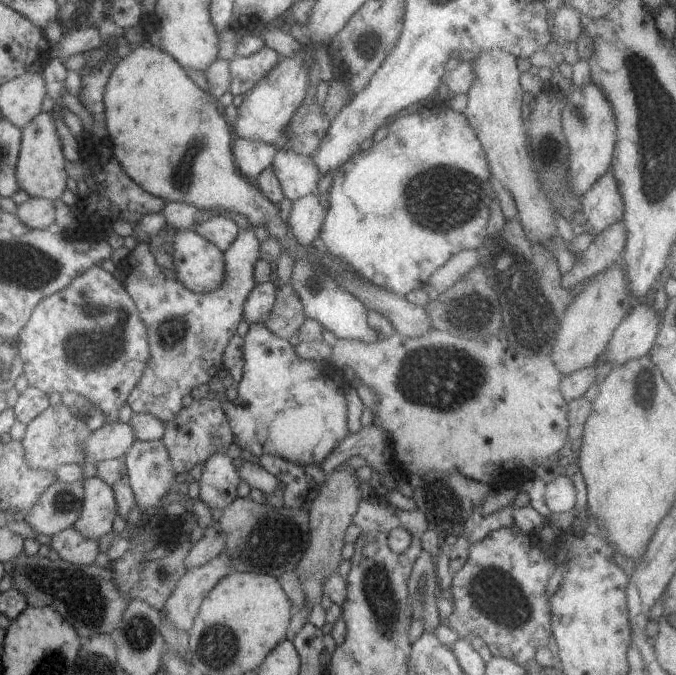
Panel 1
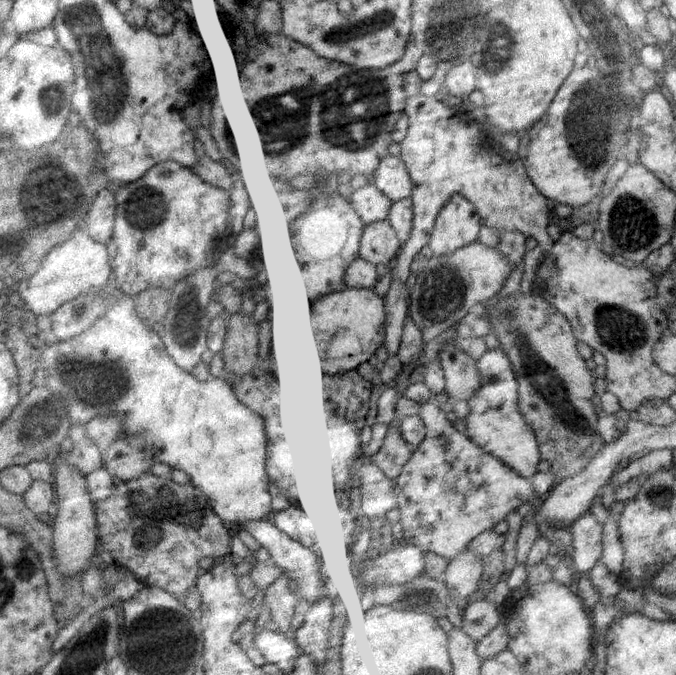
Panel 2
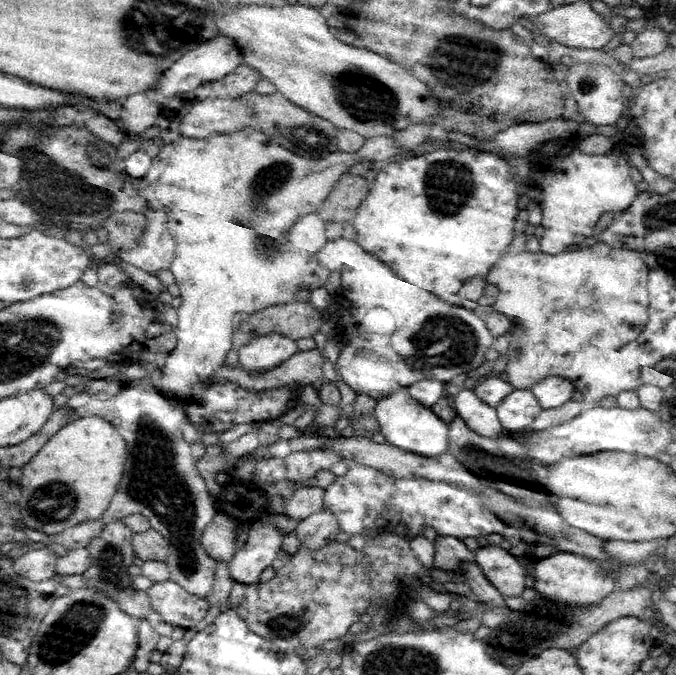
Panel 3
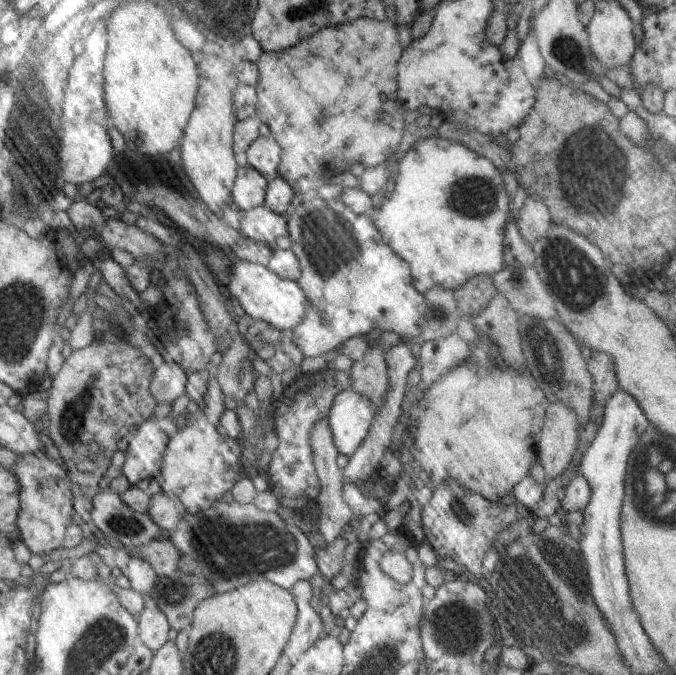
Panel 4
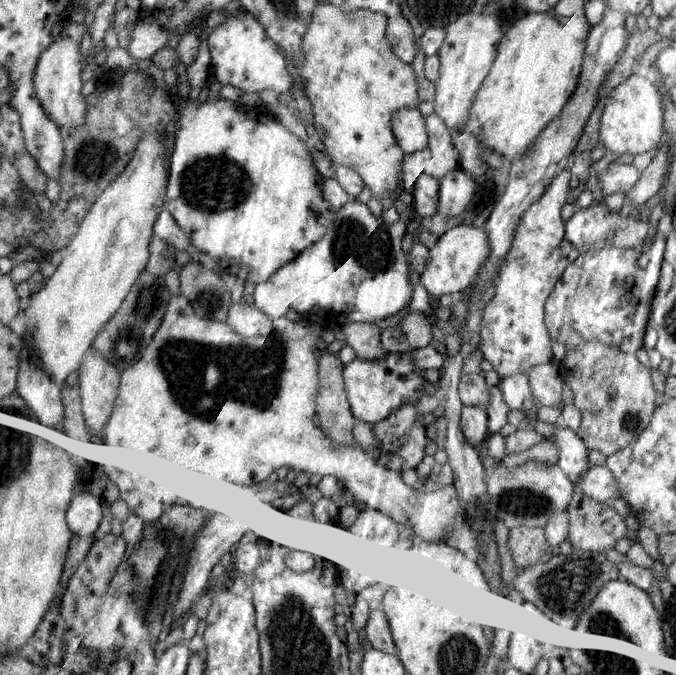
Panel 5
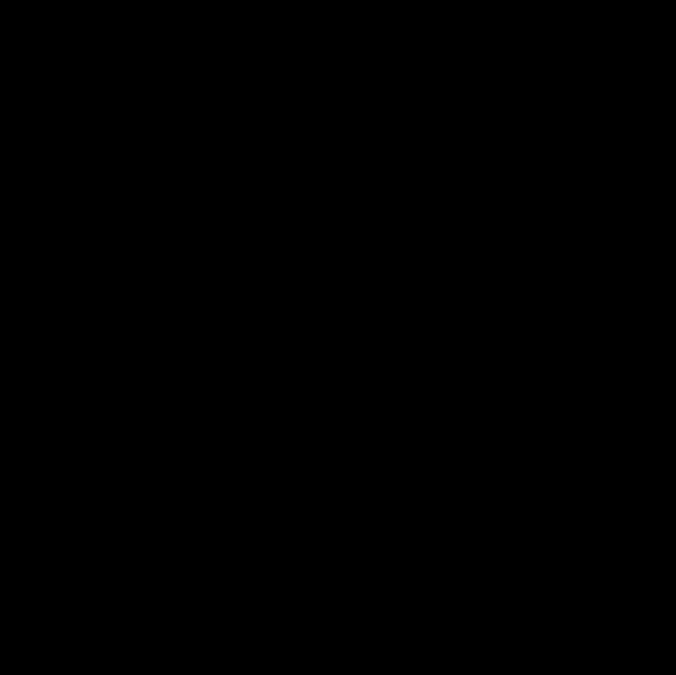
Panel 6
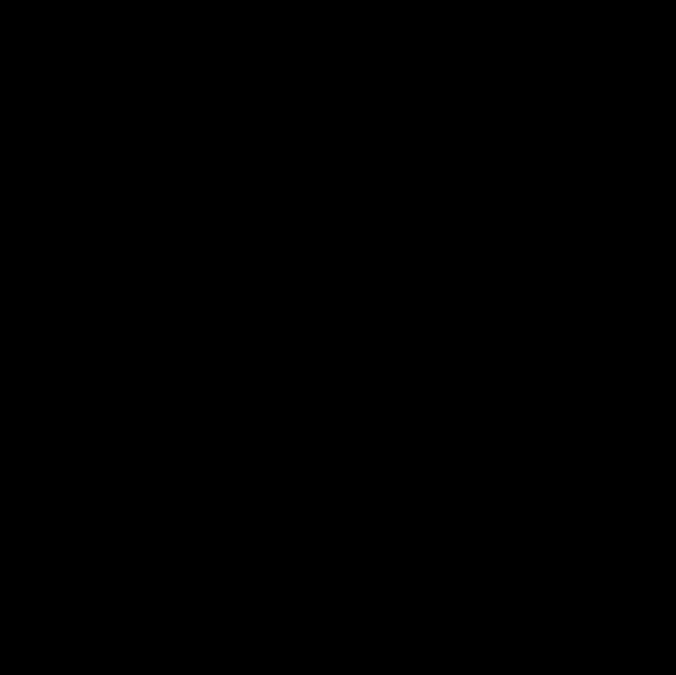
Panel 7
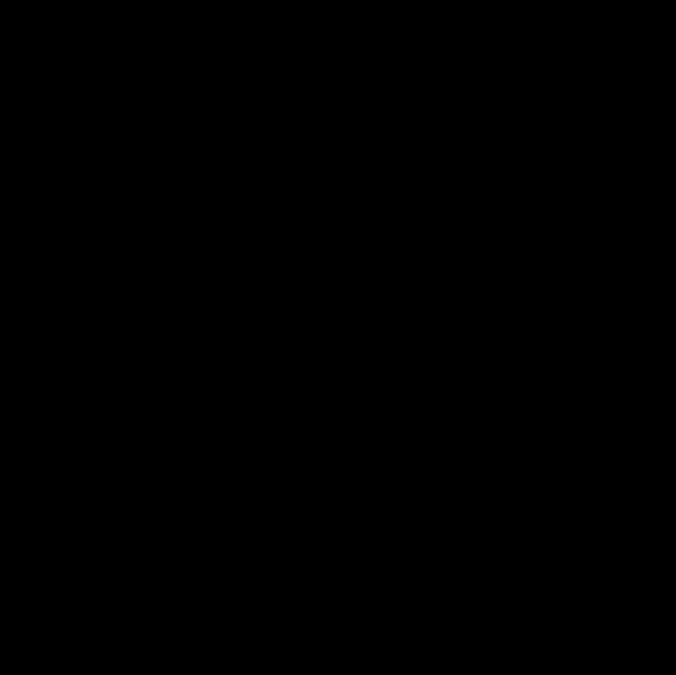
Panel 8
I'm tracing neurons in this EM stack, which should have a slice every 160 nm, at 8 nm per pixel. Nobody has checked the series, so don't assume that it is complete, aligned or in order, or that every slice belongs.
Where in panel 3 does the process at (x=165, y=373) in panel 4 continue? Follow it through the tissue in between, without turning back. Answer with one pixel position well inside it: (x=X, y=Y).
(x=314, y=532)

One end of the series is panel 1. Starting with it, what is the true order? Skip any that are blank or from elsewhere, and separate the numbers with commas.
1, 5, 3, 4, 2

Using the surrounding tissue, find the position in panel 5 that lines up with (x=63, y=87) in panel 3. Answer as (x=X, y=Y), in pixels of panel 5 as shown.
(x=44, y=598)

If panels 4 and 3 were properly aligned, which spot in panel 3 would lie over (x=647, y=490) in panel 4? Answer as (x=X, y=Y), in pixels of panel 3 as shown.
(x=133, y=45)

